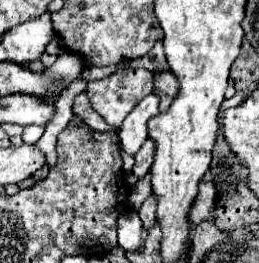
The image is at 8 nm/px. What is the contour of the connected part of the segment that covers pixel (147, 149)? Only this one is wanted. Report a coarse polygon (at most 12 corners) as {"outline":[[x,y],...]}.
{"outline":[[154,141],[136,153],[132,173],[138,179],[148,173],[154,159]]}

